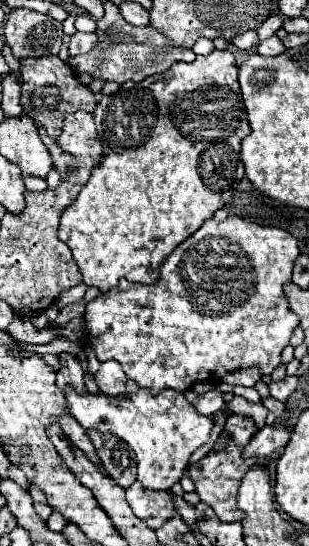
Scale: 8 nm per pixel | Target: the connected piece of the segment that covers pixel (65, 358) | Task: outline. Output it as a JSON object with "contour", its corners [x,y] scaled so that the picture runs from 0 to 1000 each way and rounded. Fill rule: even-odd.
{"contour":[[[194,647],[188,658],[194,658],[194,676],[181,679],[181,705],[194,712],[207,712],[214,705],[239,705],[252,712],[252,720],[265,720],[265,712],[278,712],[278,709],[272,709],[272,694],[265,694],[272,679],[265,679],[259,661],[227,647]]]}

